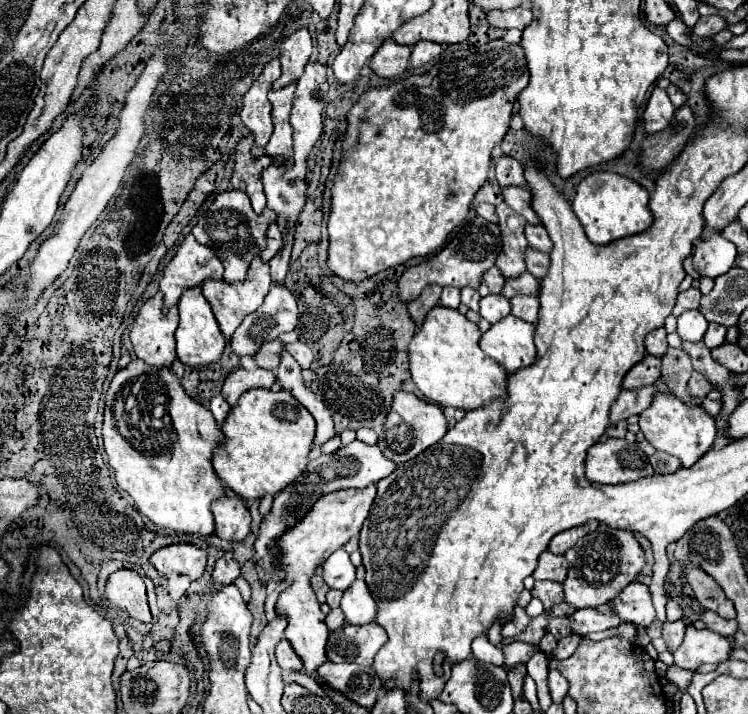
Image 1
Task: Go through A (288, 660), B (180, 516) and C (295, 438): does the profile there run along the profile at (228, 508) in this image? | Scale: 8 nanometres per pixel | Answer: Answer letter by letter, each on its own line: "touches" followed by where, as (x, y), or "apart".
A: apart
B: touches (212, 512)
C: touches (235, 493)

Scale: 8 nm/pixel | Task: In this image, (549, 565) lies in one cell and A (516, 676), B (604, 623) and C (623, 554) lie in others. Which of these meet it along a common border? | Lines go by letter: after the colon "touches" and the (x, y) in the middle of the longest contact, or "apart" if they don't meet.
A: apart
B: apart
C: touches (567, 567)

